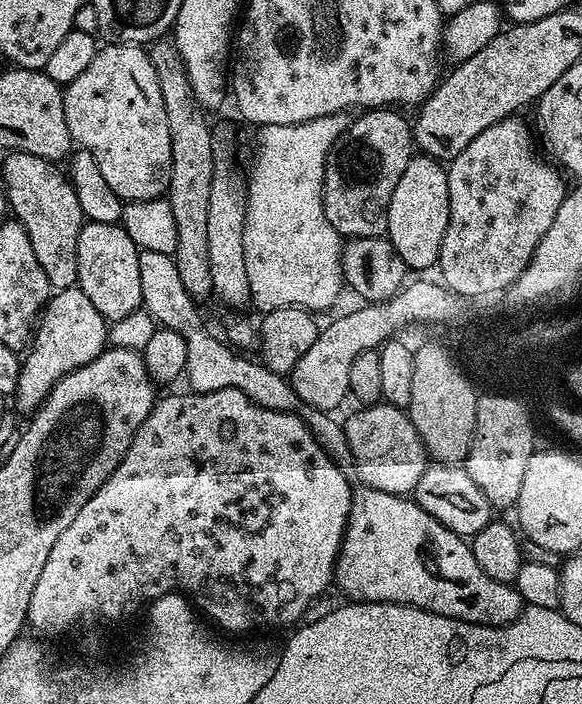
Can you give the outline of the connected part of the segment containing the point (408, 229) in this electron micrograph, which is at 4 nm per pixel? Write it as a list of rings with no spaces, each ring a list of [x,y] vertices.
[[[423,154],[413,155],[412,161],[402,170],[398,186],[388,207],[387,240],[402,258],[405,269],[437,267],[442,250],[442,238],[446,238],[446,226],[450,222],[450,190],[448,170],[441,161]]]

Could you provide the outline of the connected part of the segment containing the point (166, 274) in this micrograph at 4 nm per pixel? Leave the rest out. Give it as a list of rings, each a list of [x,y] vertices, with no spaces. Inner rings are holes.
[[[140,251],[138,274],[141,275],[141,305],[161,327],[174,329],[186,342],[184,380],[196,393],[213,393],[214,390],[240,389],[256,405],[279,412],[299,411],[302,402],[285,375],[274,372],[261,361],[244,358],[221,337],[216,338],[204,327],[204,320],[196,308],[195,299],[189,294],[179,277],[173,255]]]

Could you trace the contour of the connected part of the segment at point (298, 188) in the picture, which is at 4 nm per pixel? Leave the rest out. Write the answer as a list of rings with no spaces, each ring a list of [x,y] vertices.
[[[345,112],[322,115],[304,123],[263,124],[257,129],[258,152],[244,196],[243,254],[246,257],[246,274],[250,283],[250,302],[261,313],[274,309],[305,307],[311,312],[328,309],[344,288],[341,274],[342,237],[330,226],[325,216],[322,190],[324,189],[325,158],[333,142],[350,123]]]

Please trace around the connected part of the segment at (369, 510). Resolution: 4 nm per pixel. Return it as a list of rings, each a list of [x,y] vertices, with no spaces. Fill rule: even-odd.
[[[367,486],[357,487],[353,491],[348,525],[336,559],[334,584],[352,602],[405,604],[467,624],[491,624],[494,628],[502,628],[514,622],[526,607],[523,596],[512,584],[503,584],[490,578],[490,574],[478,566],[465,537],[454,534],[442,526],[442,522],[426,514],[426,510],[422,510],[415,499],[386,494]]]

